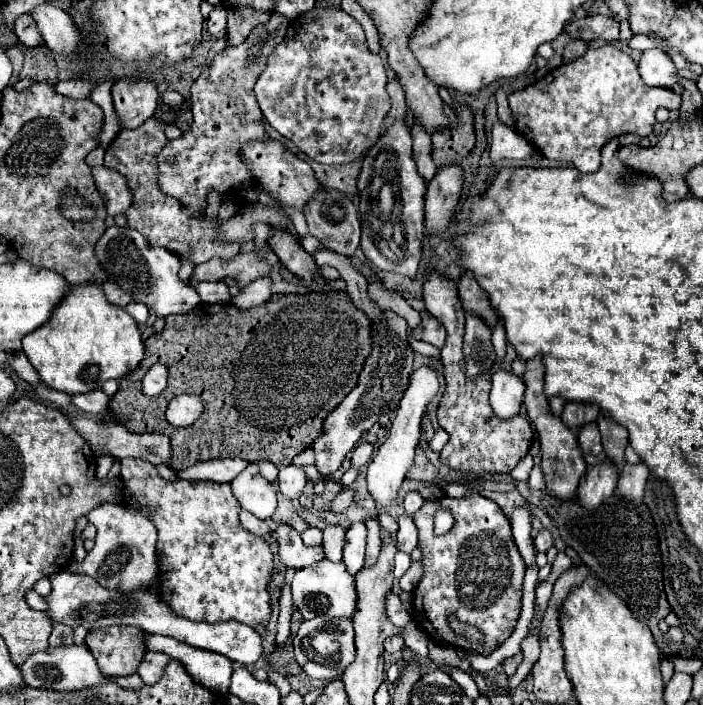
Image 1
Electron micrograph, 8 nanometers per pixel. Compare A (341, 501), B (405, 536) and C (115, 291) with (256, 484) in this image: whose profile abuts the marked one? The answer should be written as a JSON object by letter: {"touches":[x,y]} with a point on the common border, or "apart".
{"A":"apart","B":"apart","C":"apart"}

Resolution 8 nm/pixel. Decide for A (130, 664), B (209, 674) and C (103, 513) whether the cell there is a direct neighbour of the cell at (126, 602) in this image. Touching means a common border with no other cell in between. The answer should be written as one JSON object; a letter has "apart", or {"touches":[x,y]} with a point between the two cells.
{"A":{"touches":[120,624]},"B":{"touches":[192,645]},"C":{"touches":[104,585]}}

